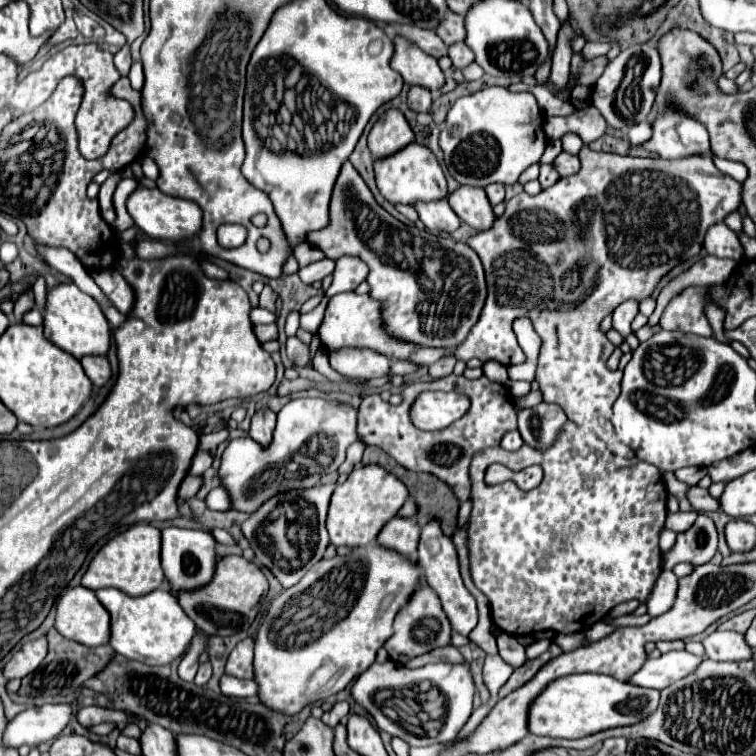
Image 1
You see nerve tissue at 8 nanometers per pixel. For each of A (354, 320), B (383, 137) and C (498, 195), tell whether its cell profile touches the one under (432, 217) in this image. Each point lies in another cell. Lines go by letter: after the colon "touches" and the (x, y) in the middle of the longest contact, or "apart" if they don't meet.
A: apart
B: apart
C: apart

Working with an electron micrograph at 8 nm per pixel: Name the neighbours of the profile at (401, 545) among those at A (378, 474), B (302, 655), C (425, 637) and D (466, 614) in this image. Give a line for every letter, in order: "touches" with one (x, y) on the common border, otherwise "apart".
A: touches (383, 526)
B: touches (395, 550)
C: apart
D: touches (418, 541)

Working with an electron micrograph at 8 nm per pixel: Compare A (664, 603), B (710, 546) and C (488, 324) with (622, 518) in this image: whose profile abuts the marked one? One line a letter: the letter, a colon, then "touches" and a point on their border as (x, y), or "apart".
A: touches (653, 587)
B: touches (661, 561)
C: touches (594, 434)

